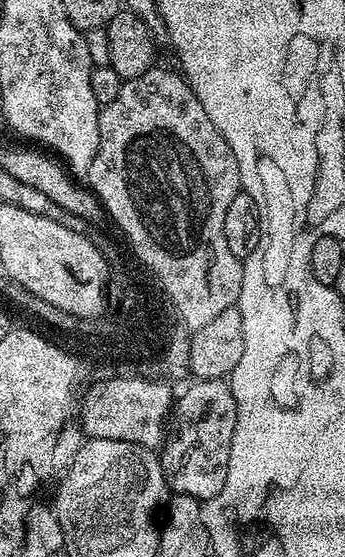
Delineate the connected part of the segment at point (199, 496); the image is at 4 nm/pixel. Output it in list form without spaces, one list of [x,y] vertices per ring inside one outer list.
[[[196,380],[181,396],[179,393],[174,404],[174,415],[170,420],[170,431],[158,452],[165,485],[178,496],[189,496],[201,502],[212,500],[214,494],[222,490],[222,482],[226,482],[226,470],[230,462],[230,446],[234,438],[235,425],[234,394],[224,380]]]

